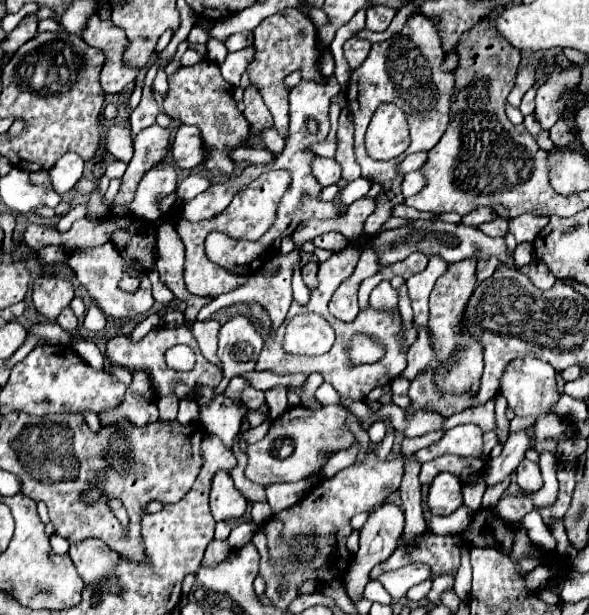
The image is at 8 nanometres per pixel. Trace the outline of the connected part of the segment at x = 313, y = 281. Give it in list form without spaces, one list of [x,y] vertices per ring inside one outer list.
[[[307,262],[307,264],[301,268],[303,281],[309,288],[315,288],[315,286],[317,286],[317,264],[319,264],[319,262]]]

